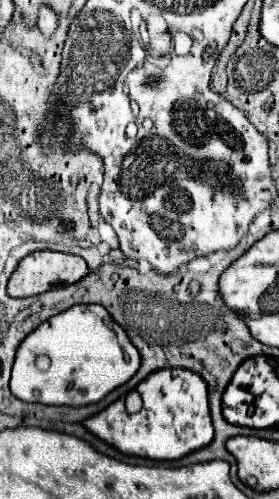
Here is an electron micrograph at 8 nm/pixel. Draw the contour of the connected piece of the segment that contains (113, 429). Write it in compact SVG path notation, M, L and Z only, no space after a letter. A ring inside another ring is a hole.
M162 369L156 371L156 375L148 375L136 391L144 401L138 413L128 413L124 399L118 399L98 415L86 419L86 429L124 455L148 459L182 459L184 455L212 443L214 427L210 419L208 387L200 375L188 369Z

